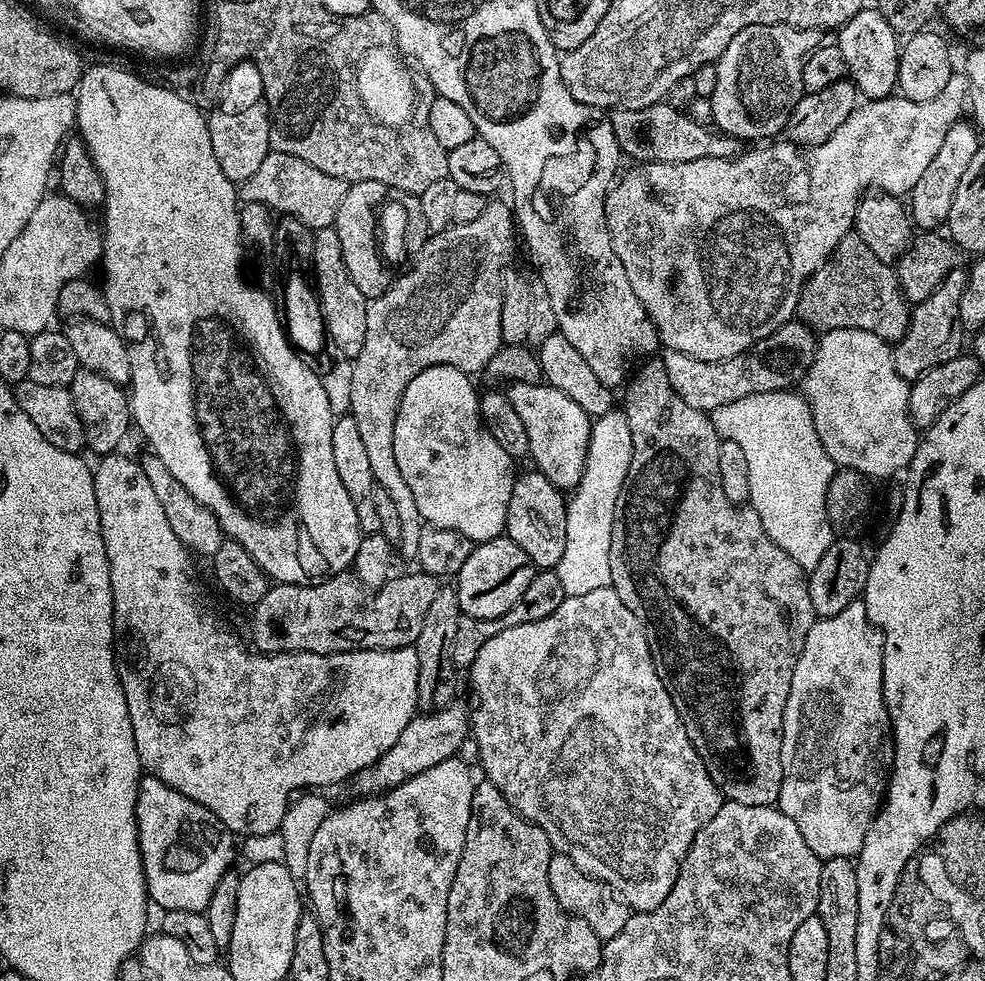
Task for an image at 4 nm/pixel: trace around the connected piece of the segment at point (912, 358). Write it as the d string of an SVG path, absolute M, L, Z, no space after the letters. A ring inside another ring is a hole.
M957 266L946 274L946 278L933 292L930 298L917 303L908 317L908 329L901 340L895 341L892 357L898 374L909 382L917 380L926 370L934 366L942 366L942 362L950 362L961 355L962 348L952 344L952 331L957 331L960 315L958 306L962 298L962 290L966 290L967 271Z

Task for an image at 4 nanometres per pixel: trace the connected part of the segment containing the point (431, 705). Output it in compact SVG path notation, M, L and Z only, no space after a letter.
M440 587L426 618L422 618L422 630L418 630L414 645L418 654L418 708L421 713L437 712L457 699L458 669L452 663L452 643L461 615L455 587Z

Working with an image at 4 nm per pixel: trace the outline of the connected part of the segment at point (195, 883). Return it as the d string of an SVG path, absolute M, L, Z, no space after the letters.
M148 774L141 779L136 799L136 825L138 826L138 842L142 854L144 877L148 887L148 898L160 910L194 910L203 912L210 902L210 894L214 894L214 886L218 886L218 878L233 867L232 840L233 833L206 806L186 798L178 790L166 786L154 775Z

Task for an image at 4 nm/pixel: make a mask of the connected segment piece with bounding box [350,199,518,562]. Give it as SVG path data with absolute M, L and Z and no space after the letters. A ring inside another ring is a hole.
M493 199L485 203L482 214L474 222L453 224L445 232L429 235L427 242L412 260L412 269L397 275L378 299L366 310L366 343L362 354L352 364L350 382L350 415L358 422L358 431L370 461L372 479L390 494L398 513L402 534L398 552L409 562L415 561L418 542L426 522L414 502L414 493L406 486L406 478L398 471L394 458L394 422L400 399L410 382L430 366L450 366L469 374L479 373L502 346L502 289L504 274L513 267L512 255L518 248L518 225L507 203Z

